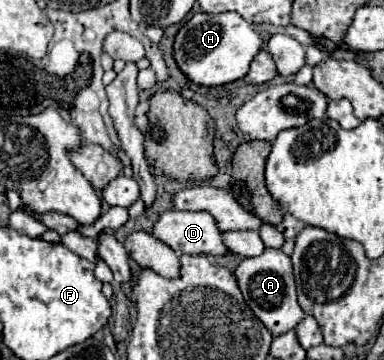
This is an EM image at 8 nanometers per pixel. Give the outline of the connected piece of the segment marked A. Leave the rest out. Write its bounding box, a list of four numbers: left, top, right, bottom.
[235,248,305,336]

